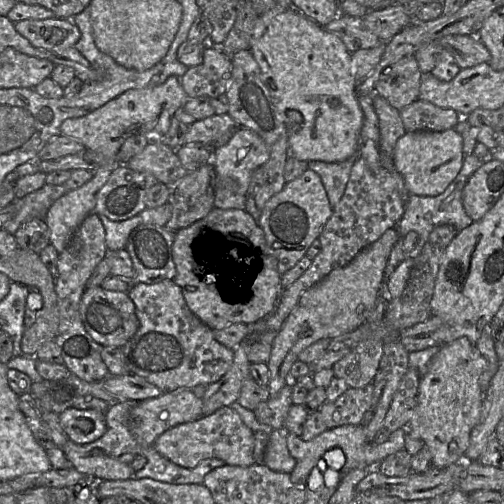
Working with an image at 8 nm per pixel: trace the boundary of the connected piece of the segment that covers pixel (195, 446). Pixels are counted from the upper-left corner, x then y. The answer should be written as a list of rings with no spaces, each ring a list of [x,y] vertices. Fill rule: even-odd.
[[[230,406],[168,429],[155,440],[153,447],[162,456],[187,469],[195,468],[201,461],[210,458],[221,459],[231,466],[249,467],[255,464],[253,431]]]

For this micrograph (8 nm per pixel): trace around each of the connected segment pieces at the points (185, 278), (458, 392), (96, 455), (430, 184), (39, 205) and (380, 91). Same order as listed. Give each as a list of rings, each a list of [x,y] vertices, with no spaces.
[[[213,207],[205,217],[179,229],[173,241],[172,257],[176,267],[174,282],[181,287],[187,306],[213,330],[240,322],[254,325],[275,310],[284,290],[279,260],[271,252],[264,230],[246,209]]]
[[[466,337],[442,345],[422,376],[408,434],[421,439],[431,454],[431,467],[444,469],[465,458],[471,431],[477,424],[483,404],[479,378],[486,360]]]
[[[70,439],[61,449],[72,467],[97,481],[127,480],[135,473],[131,464],[109,457],[100,449],[93,449],[91,452],[84,450],[81,444]]]
[[[455,129],[441,132],[416,131],[406,132],[398,140],[393,153],[393,163],[410,194],[438,196],[459,174],[464,157],[463,138]]]
[[[45,184],[39,190],[30,193],[23,198],[15,199],[15,216],[8,221],[2,229],[14,235],[26,222],[33,219],[45,220],[47,212],[52,204],[70,190],[62,185]]]
[[[415,55],[405,57],[384,72],[375,85],[374,95],[382,96],[400,111],[419,99],[423,76]]]

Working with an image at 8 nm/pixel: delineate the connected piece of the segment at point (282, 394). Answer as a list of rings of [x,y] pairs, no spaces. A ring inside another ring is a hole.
[[[289,382],[275,397],[260,403],[253,412],[260,423],[278,430],[284,427],[284,422],[292,405],[292,382]]]

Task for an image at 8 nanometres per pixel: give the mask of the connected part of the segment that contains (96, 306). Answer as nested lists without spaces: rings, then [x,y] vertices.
[[[102,286],[87,287],[82,295],[79,311],[85,329],[102,346],[121,348],[139,328],[135,305],[128,292],[109,291]]]

